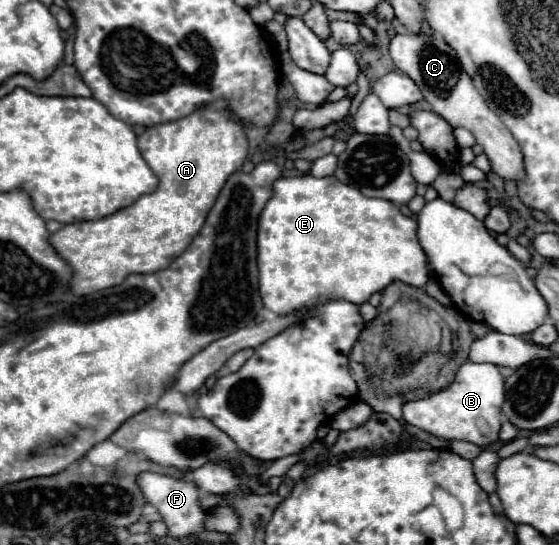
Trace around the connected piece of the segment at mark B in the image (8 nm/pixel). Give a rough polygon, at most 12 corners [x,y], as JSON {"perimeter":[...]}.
{"perimeter":[[466,361],[404,421],[486,447],[504,421],[504,377]]}

